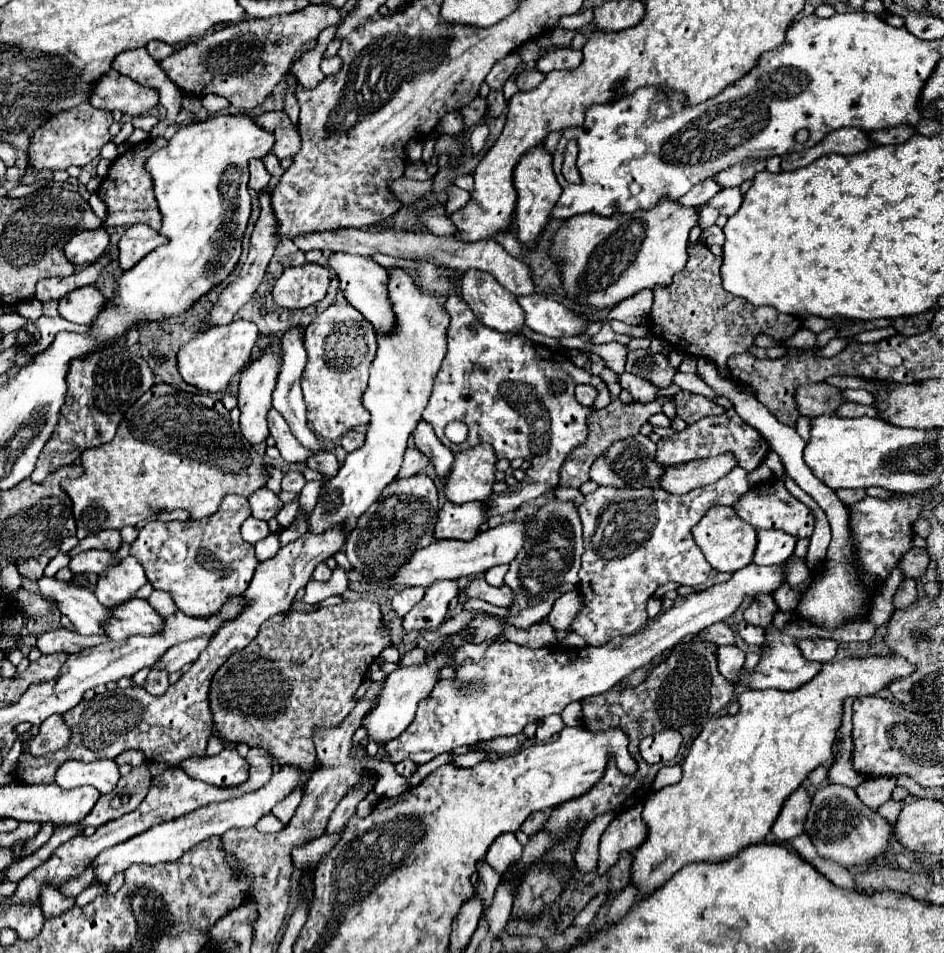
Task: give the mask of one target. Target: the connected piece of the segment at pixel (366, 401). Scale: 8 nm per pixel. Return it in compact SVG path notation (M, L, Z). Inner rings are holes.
M390 267L388 299L396 323L390 333L378 335L378 353L370 365L368 389L362 395L362 405L370 411L366 441L360 449L348 453L344 465L332 479L324 481L316 509L310 515L310 531L324 531L332 527L332 523L344 521L346 533L350 533L352 525L356 525L356 517L360 517L360 513L380 497L382 489L396 479L408 437L422 419L434 377L446 355L446 329L450 317L436 295L422 291L408 271Z

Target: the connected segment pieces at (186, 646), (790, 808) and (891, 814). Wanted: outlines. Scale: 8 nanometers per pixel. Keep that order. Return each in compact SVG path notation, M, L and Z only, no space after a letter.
M198 637L198 639L192 639L192 641L180 643L180 645L168 649L168 653L154 667L168 669L170 673L180 671L184 665L194 663L198 659L198 655L208 647L208 641L210 641L208 637Z
M804 787L796 789L786 801L784 807L772 825L772 835L776 839L792 839L804 831L804 817L808 815L808 805L810 805L810 795L806 793Z
M912 796L908 797L906 801L894 801L891 799L885 804L881 805L876 812L880 816L884 817L888 822L894 823L894 821L896 821L896 819L898 818L902 805L905 805L906 803L911 803L912 801Z

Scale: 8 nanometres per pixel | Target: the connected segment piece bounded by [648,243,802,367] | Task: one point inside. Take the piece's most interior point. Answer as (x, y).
(695, 315)

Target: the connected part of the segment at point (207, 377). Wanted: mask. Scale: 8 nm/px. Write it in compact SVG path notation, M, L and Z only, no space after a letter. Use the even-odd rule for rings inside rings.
M234 319L232 323L214 327L208 333L196 335L186 345L182 345L176 355L178 371L188 385L194 385L202 391L208 391L208 393L226 391L232 377L238 375L244 369L244 365L250 361L256 341L258 341L258 327L250 321Z

